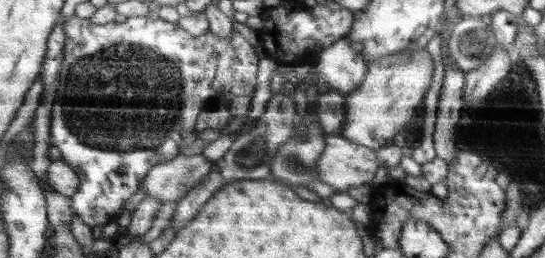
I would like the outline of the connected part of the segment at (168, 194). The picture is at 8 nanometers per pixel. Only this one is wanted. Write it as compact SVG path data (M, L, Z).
M179 153L170 161L154 165L140 185L146 189L147 197L160 198L162 205L180 201L211 170L212 164L202 154L188 157Z

